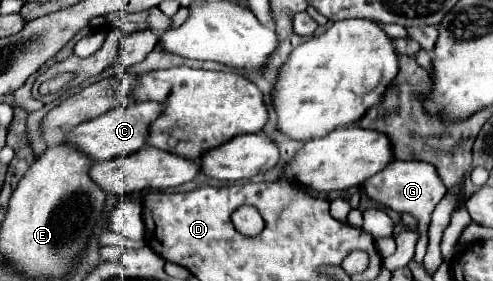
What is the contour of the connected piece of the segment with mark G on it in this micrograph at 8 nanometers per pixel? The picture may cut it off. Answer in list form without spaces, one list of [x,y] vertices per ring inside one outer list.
[[[395,160],[393,164],[389,164],[389,168],[381,170],[373,178],[369,178],[363,184],[363,190],[371,200],[381,202],[397,212],[409,212],[411,216],[417,218],[417,232],[421,232],[421,238],[417,242],[417,250],[415,250],[413,260],[417,264],[423,264],[423,256],[427,250],[427,228],[429,228],[431,212],[447,192],[435,166],[429,162],[423,162],[423,160]]]

